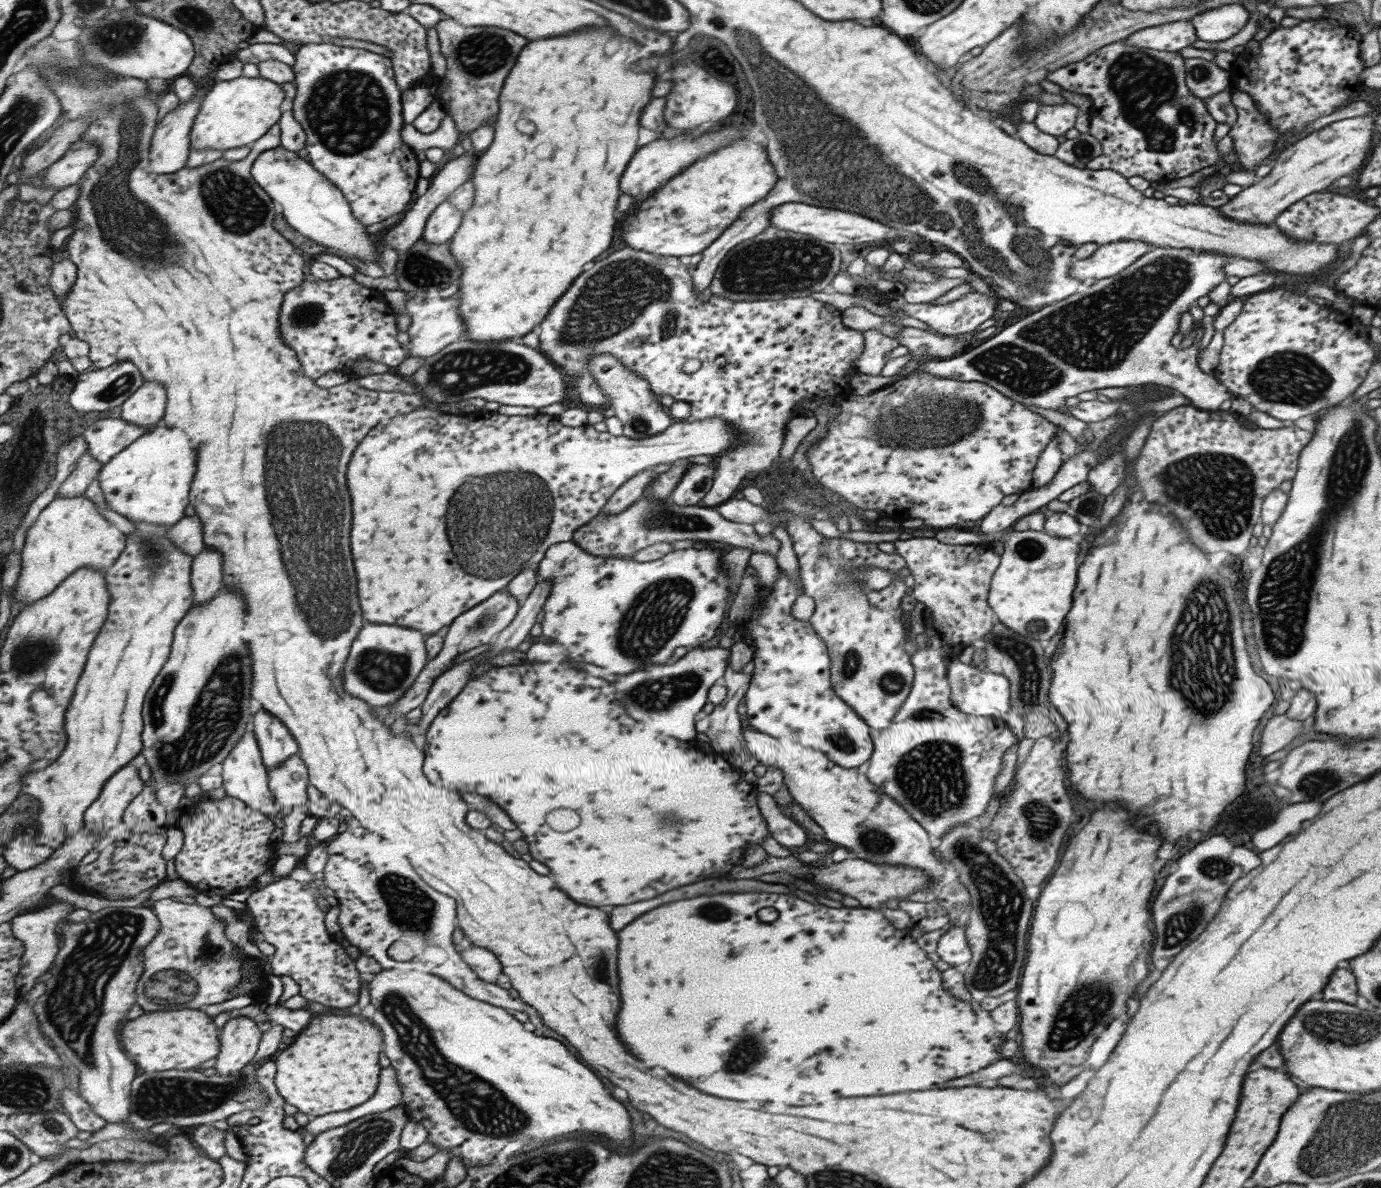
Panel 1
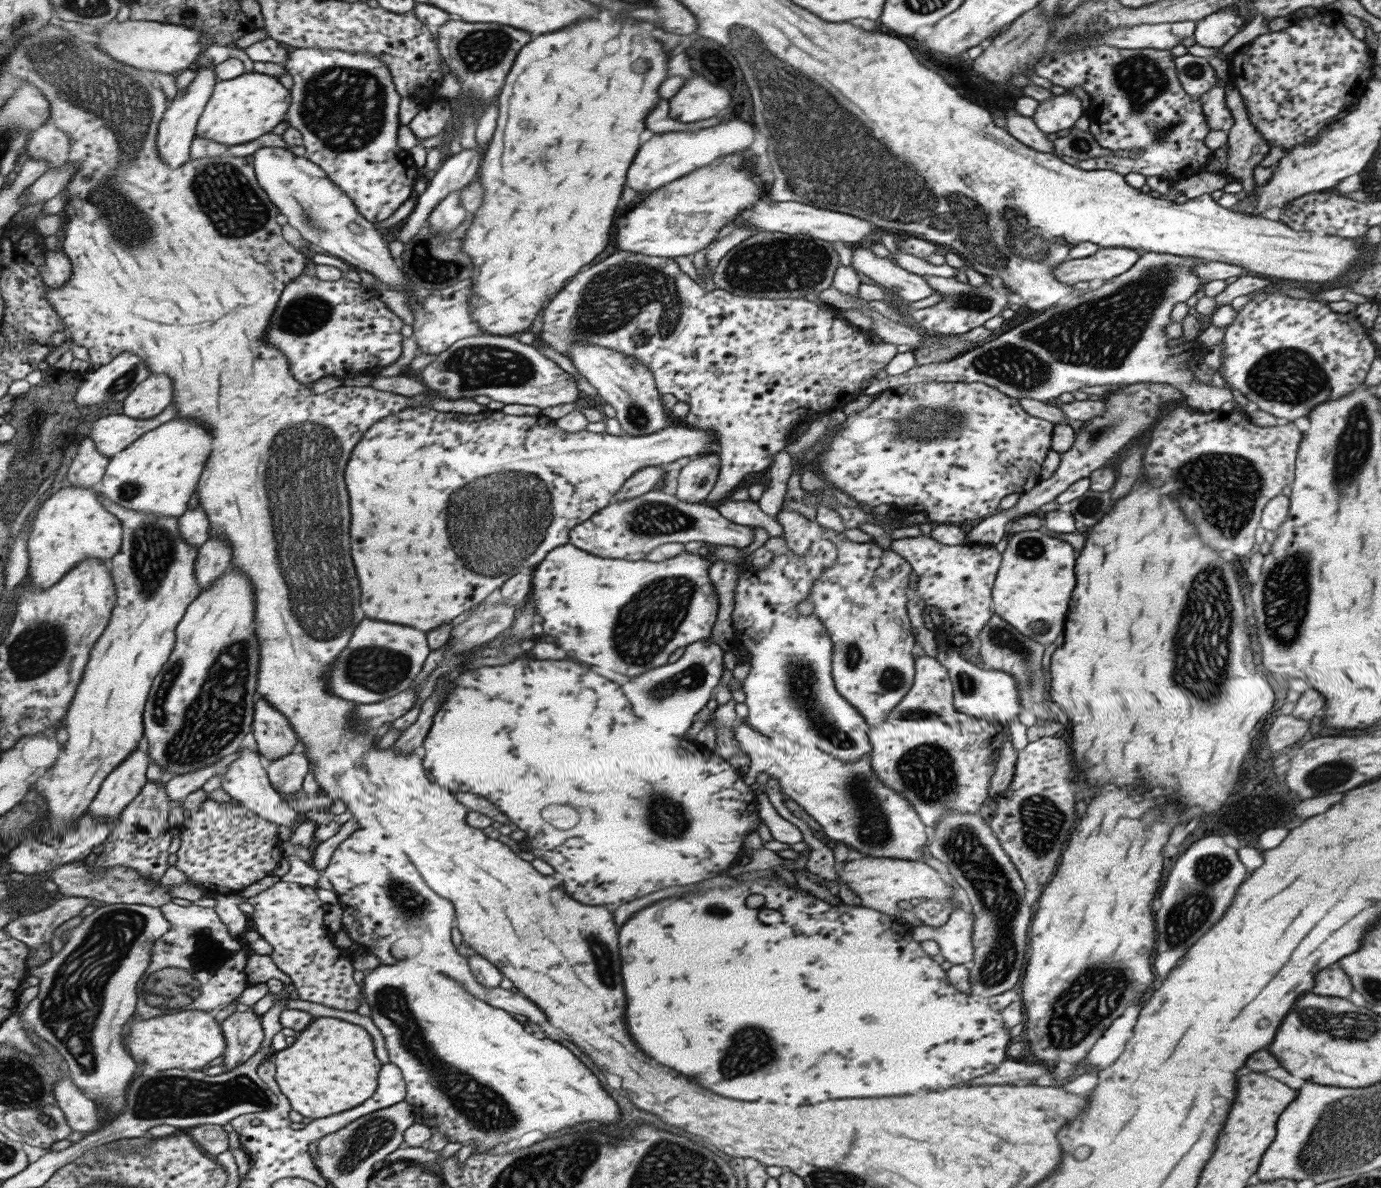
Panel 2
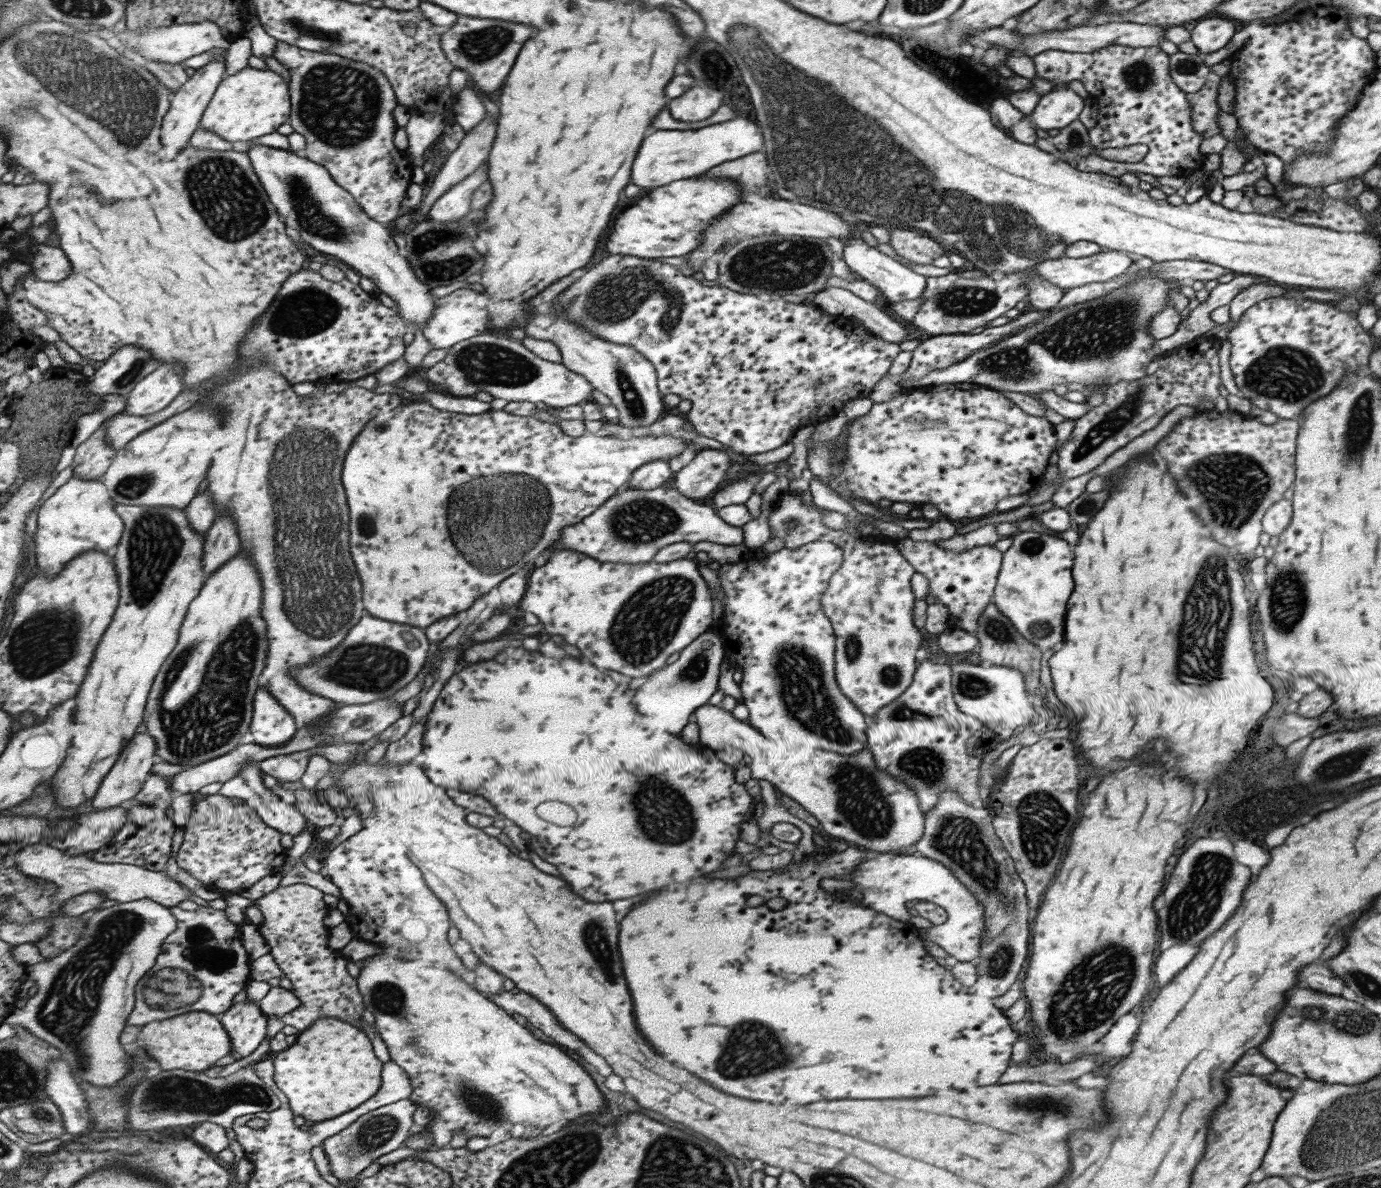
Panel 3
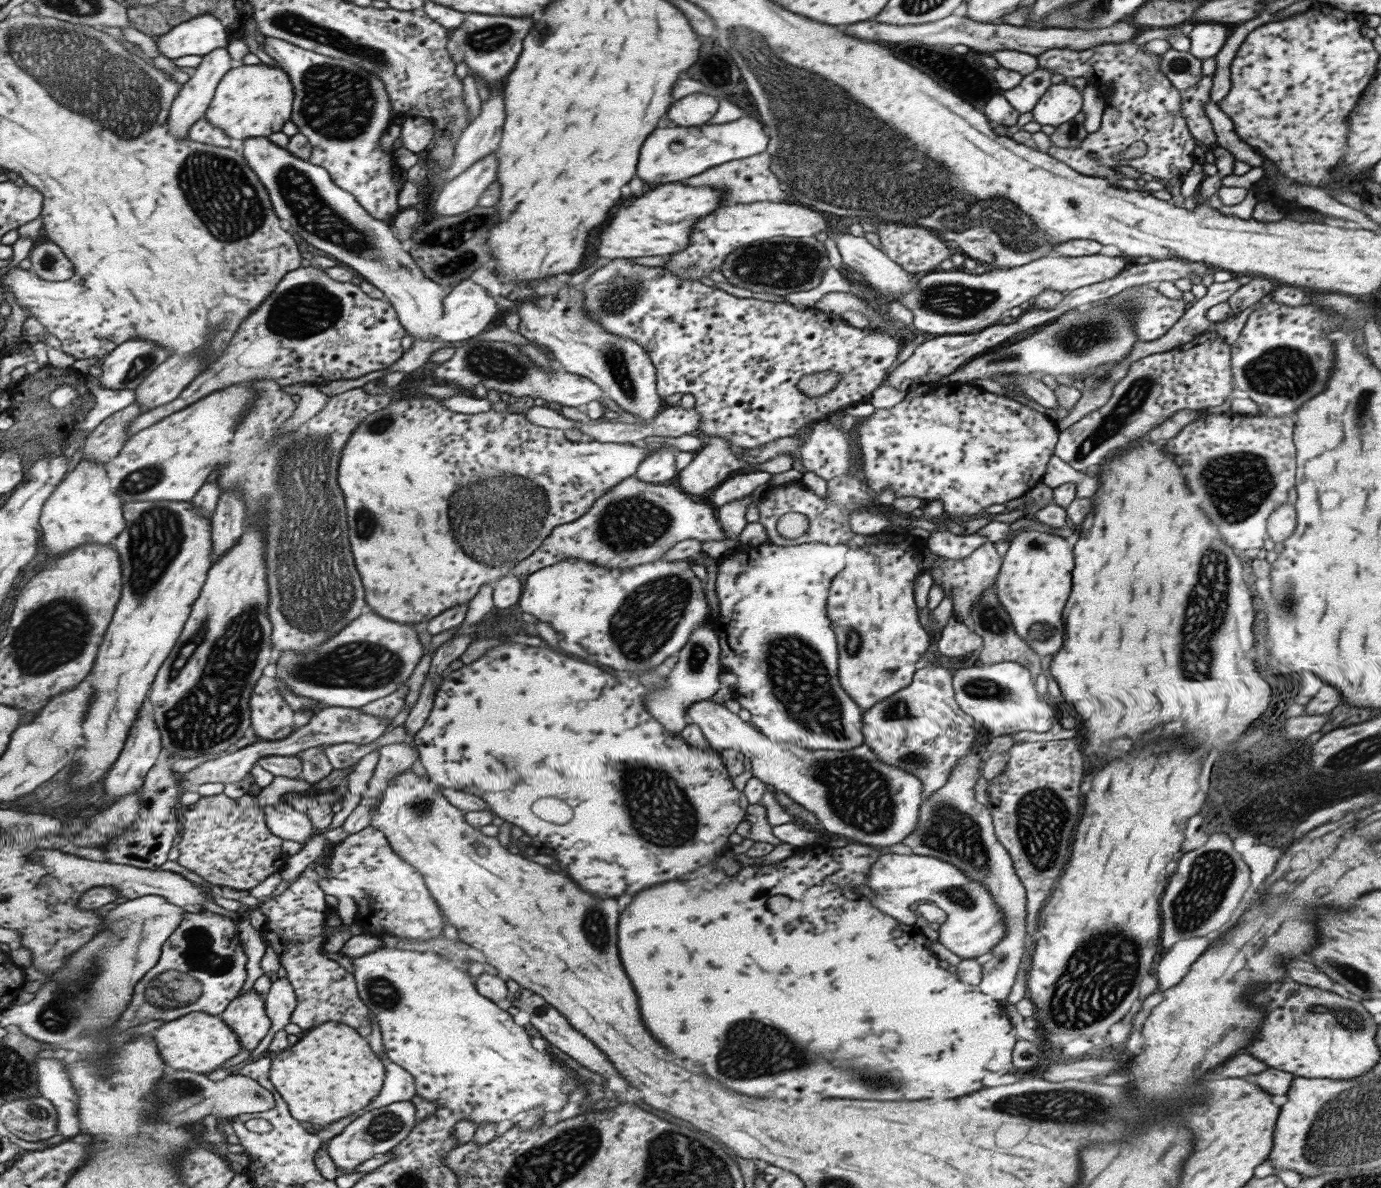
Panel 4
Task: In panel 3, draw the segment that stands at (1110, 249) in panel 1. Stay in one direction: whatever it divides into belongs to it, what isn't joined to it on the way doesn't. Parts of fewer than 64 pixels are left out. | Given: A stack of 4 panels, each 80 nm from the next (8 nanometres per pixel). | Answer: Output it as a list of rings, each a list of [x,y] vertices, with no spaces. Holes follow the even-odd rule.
[[[1118,251],[1097,252],[1083,258],[1047,259],[1034,266],[1036,274],[1059,288],[1105,282],[1128,272],[1133,261]]]

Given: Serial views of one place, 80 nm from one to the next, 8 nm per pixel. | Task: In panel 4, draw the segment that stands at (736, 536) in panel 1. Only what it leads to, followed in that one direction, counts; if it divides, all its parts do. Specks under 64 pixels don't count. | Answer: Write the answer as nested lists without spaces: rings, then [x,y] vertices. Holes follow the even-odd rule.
[[[631,475],[597,497],[583,516],[553,528],[531,556],[520,560],[499,579],[512,574],[523,580],[532,572],[566,558],[584,560],[603,568],[631,568],[659,560],[673,545],[687,539],[721,542],[727,537],[713,513],[708,505],[694,502],[675,486],[643,482]]]

